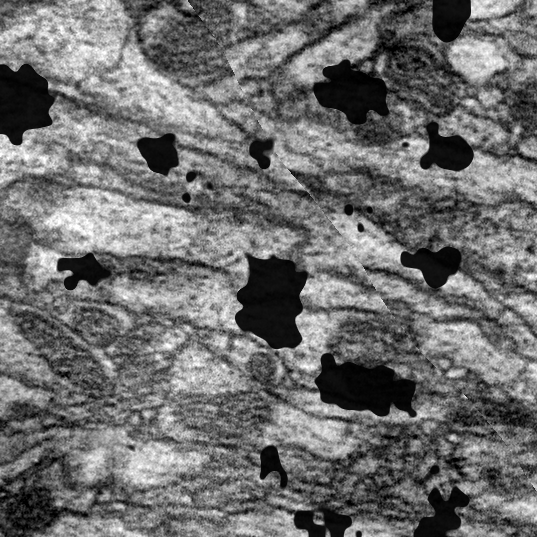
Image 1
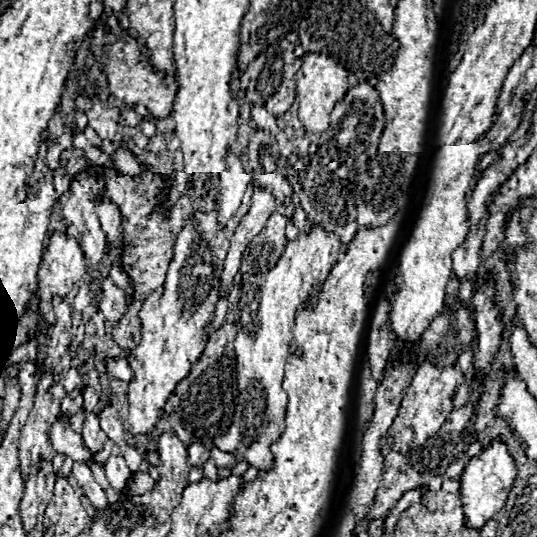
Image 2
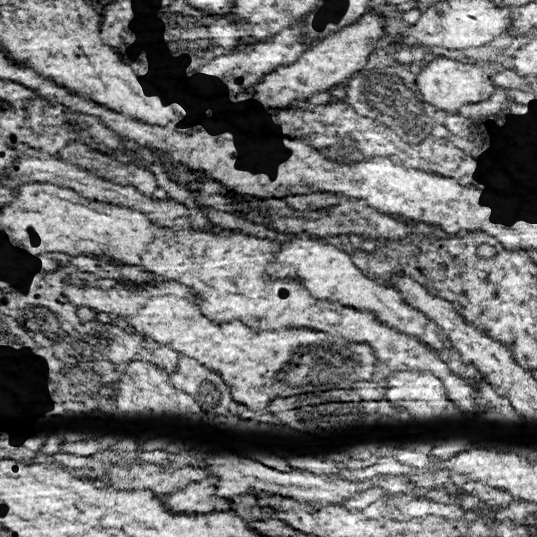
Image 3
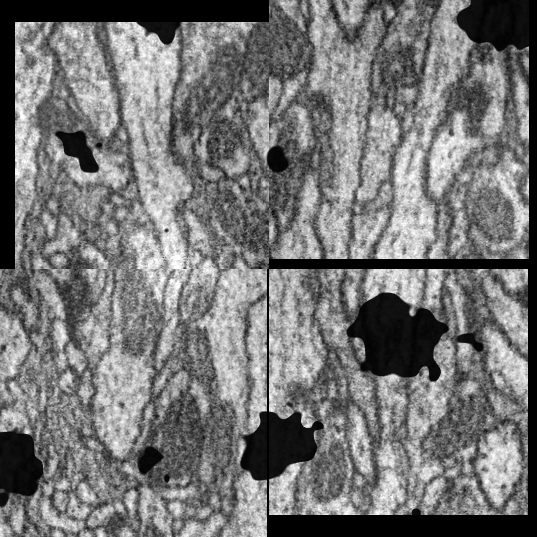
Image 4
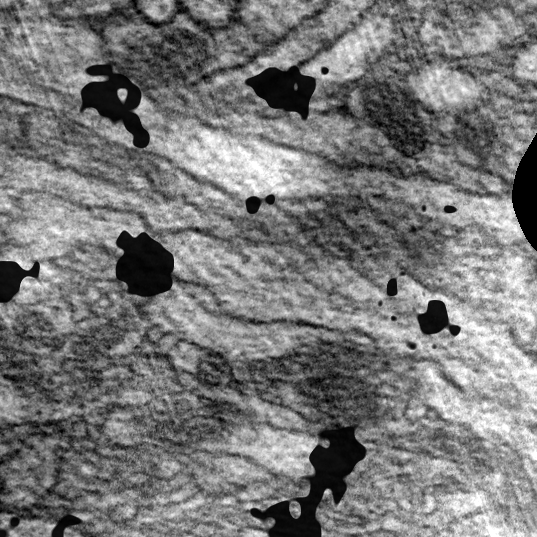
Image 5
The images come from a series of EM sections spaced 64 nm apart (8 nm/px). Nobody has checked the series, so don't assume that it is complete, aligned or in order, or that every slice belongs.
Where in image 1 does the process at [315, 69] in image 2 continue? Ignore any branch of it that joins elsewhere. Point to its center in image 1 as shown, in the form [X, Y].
[43, 266]

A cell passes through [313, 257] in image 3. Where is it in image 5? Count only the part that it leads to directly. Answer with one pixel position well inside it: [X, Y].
[337, 276]

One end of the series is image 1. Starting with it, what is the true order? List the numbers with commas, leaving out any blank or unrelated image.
1, 3, 5, 4, 2

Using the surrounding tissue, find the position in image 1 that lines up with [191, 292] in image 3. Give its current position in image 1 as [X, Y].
[241, 279]

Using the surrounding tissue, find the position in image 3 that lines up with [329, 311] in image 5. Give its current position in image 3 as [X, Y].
[329, 314]

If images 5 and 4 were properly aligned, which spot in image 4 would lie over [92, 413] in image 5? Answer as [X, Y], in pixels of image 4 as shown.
[149, 210]

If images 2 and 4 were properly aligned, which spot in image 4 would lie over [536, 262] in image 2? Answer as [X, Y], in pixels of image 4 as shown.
[507, 239]

